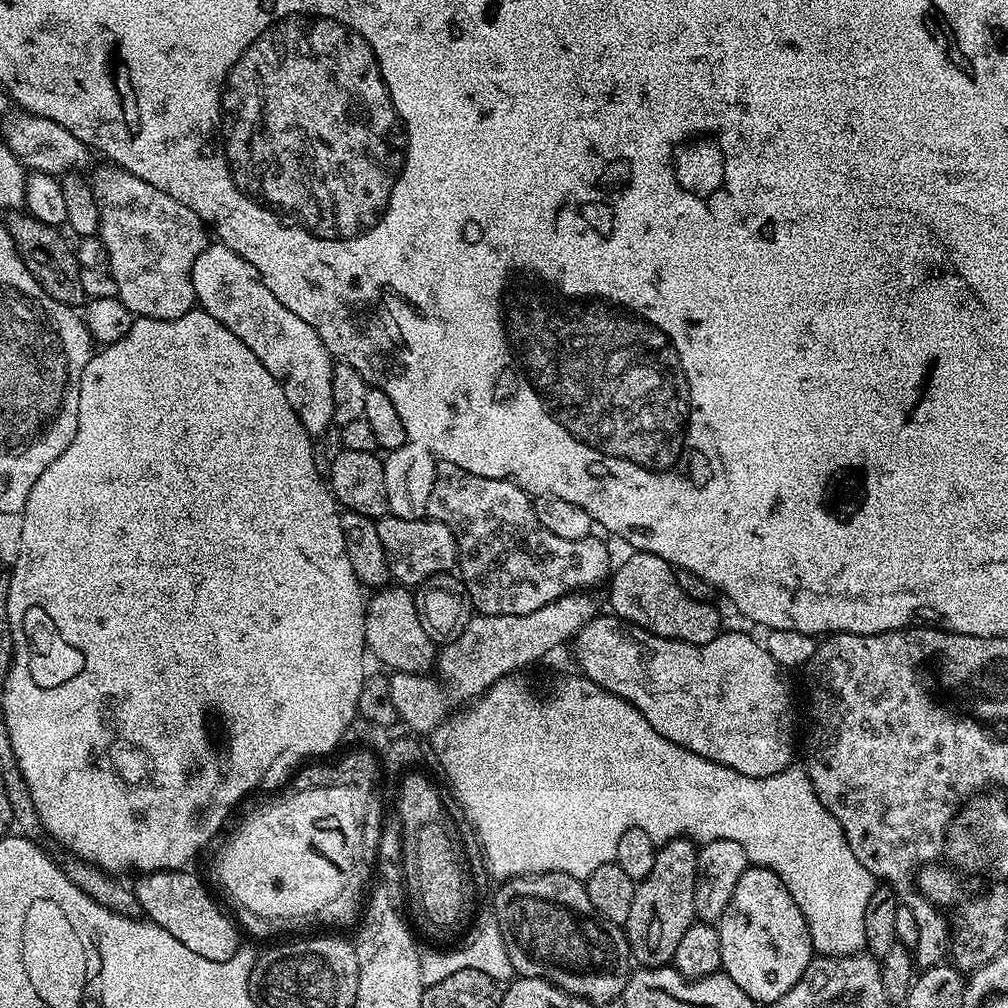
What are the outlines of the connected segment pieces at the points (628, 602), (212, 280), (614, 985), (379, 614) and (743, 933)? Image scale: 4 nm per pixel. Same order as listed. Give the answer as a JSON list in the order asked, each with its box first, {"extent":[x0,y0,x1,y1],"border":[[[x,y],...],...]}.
[{"extent":[607,551,722,644],"border":[[[633,551],[631,555],[629,560],[621,562],[620,569],[618,564],[607,585],[611,611],[619,619],[627,620],[655,636],[687,644],[709,644],[720,635],[722,612],[715,608],[715,603],[690,598],[690,594],[678,586],[672,565],[662,558],[649,552]]]},{"extent":[192,243,334,438],"border":[[[209,243],[204,252],[198,254],[192,267],[192,281],[197,305],[218,322],[222,322],[226,330],[242,338],[242,342],[246,342],[246,346],[250,346],[254,354],[258,354],[258,362],[262,362],[262,366],[266,366],[266,370],[274,374],[274,378],[282,386],[286,398],[290,400],[290,406],[294,406],[309,436],[319,438],[327,428],[331,429],[334,414],[334,390],[332,389],[334,357],[322,342],[322,338],[318,338],[315,330],[306,322],[302,322],[298,314],[290,314],[290,310],[286,310],[286,306],[282,306],[282,302],[278,302],[278,298],[274,298],[274,294],[270,294],[267,286],[260,281],[258,270],[254,270],[254,266],[246,262],[246,258],[234,254],[234,250],[230,250],[225,244]]]},{"extent":[494,872,630,1006],"border":[[[542,872],[514,876],[499,885],[494,922],[508,947],[513,973],[555,982],[571,996],[581,996],[594,1006],[606,1006],[622,994],[630,975],[628,938],[621,925],[604,920],[590,902],[587,883],[565,872]]]},{"extent":[364,586,438,673],"border":[[[385,586],[371,593],[364,614],[364,642],[367,651],[392,668],[393,673],[427,673],[438,655],[437,645],[432,643],[419,618],[413,593],[404,586]]]},{"extent":[718,866,814,1006],"border":[[[749,866],[734,886],[734,898],[718,921],[722,972],[757,1005],[771,1006],[802,978],[814,953],[808,923],[782,878],[768,868]]]}]

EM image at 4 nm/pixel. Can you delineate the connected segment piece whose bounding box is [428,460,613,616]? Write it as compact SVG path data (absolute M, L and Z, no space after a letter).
M439 461L436 465L436 477L434 478L434 490L430 490L430 502L428 503L428 516L431 519L442 522L450 526L450 530L456 539L456 550L458 553L458 576L472 599L471 607L477 613L486 616L497 616L498 614L530 614L530 610L542 610L544 606L568 596L571 592L581 590L592 590L595 584L603 585L609 579L610 569L613 567L612 560L608 557L608 548L602 541L596 540L595 535L587 536L585 540L567 540L558 538L558 534L550 534L542 522L538 522L538 514L534 514L532 505L533 497L522 491L516 484L511 484L509 480L499 480L498 478L482 478L478 474L470 474L470 470L462 470L462 466L454 466L454 462Z

